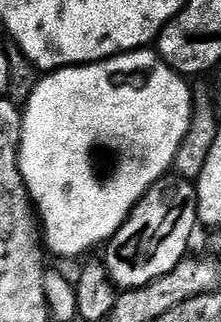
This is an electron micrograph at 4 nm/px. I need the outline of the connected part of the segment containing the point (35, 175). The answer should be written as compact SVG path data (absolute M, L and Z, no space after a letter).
M150 47L134 52L113 56L110 60L100 60L97 64L80 64L73 68L60 68L42 77L44 80L35 88L35 93L27 100L27 108L22 109L23 133L19 143L19 169L27 183L27 192L41 217L41 235L48 253L55 256L83 256L90 248L106 245L117 234L117 230L131 217L131 212L144 200L159 180L175 167L175 159L191 129L196 101L191 100L191 88L186 79L164 62L158 51Z

